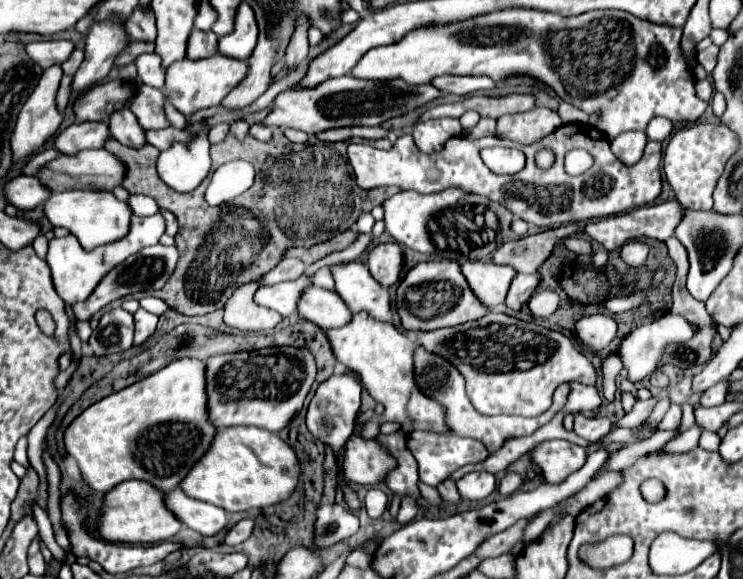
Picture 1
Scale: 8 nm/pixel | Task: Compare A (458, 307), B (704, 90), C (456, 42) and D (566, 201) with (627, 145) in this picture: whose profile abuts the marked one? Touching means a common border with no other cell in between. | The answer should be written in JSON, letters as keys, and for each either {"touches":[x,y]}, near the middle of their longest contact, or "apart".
{"A":"apart","B":"apart","C":{"touches":[627,131]},"D":{"touches":[621,160]}}

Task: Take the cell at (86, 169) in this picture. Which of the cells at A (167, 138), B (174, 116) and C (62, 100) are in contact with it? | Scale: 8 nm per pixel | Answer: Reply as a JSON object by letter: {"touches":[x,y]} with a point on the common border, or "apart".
{"A":"apart","B":"apart","C":"apart"}

